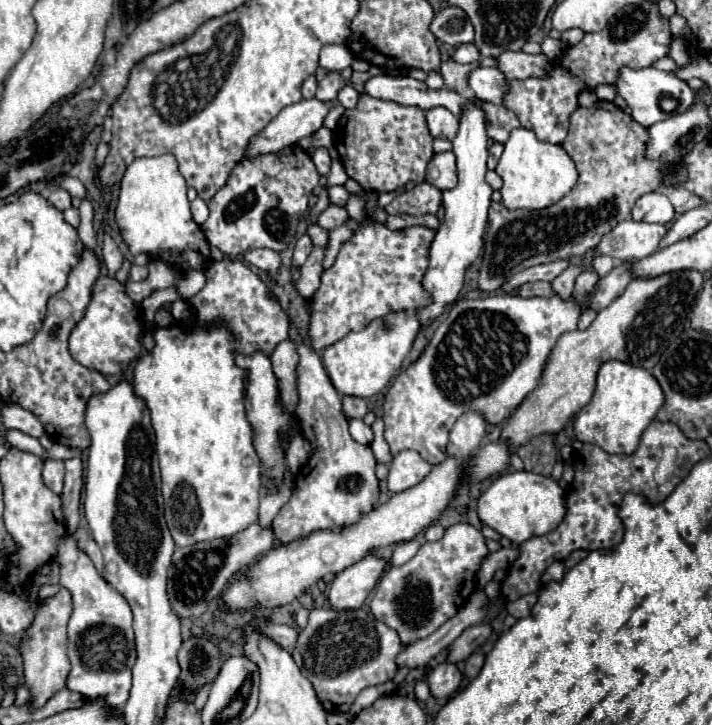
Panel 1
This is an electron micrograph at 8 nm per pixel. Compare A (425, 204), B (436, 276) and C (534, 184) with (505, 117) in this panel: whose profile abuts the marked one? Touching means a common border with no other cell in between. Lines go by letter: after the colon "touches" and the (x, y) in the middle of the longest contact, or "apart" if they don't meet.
A: apart
B: touches (484, 118)
C: touches (510, 134)

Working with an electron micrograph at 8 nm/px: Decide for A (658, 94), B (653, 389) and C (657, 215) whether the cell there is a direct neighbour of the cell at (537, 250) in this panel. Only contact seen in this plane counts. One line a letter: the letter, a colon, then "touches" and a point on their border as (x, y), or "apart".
A: touches (637, 122)
B: apart
C: touches (637, 200)

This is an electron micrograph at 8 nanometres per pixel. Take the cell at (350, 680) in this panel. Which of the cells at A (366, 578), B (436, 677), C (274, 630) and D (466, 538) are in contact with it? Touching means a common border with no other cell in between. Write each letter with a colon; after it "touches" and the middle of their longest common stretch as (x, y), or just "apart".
A: touches (344, 609)
B: apart
C: touches (297, 641)
D: touches (386, 625)

